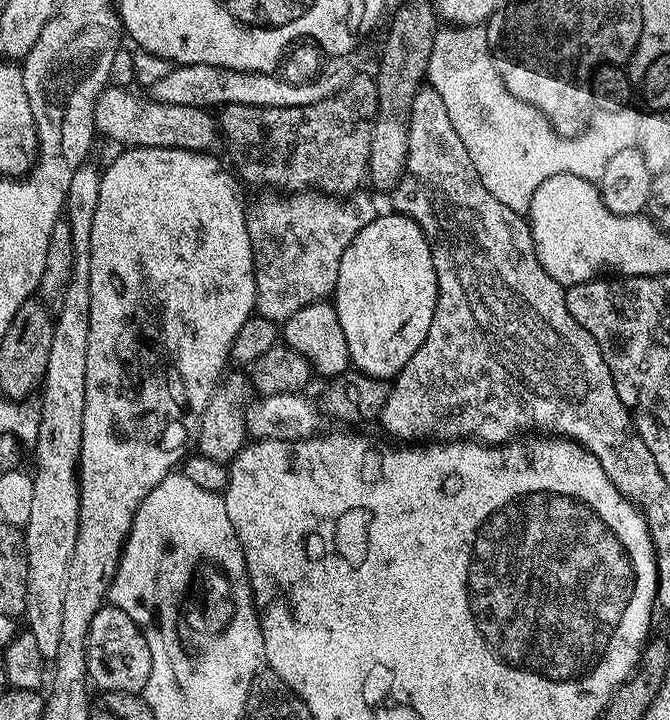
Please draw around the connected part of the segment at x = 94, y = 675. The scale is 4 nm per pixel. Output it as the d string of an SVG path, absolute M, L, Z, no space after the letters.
M102 606L94 614L88 631L88 678L93 685L109 692L143 693L152 669L150 646L142 629L122 610Z

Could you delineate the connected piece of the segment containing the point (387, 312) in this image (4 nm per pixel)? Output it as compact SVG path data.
M377 215L346 246L342 262L338 266L338 282L334 303L338 322L342 322L342 334L346 334L346 346L350 346L351 367L368 376L391 381L414 358L414 350L422 346L426 330L434 318L434 306L438 298L438 278L434 270L434 258L426 234L409 216Z

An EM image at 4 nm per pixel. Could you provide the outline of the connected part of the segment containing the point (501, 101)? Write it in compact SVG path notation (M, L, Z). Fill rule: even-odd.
M480 26L441 27L430 50L426 80L438 98L442 98L454 131L462 138L462 146L466 146L466 154L470 154L478 178L482 178L482 186L486 186L502 206L527 213L532 192L540 182L563 172L598 182L606 170L606 162L610 162L614 154L636 147L638 112L629 106L612 110L616 112L597 111L579 136L565 138L557 134L539 110L506 90L484 30Z

